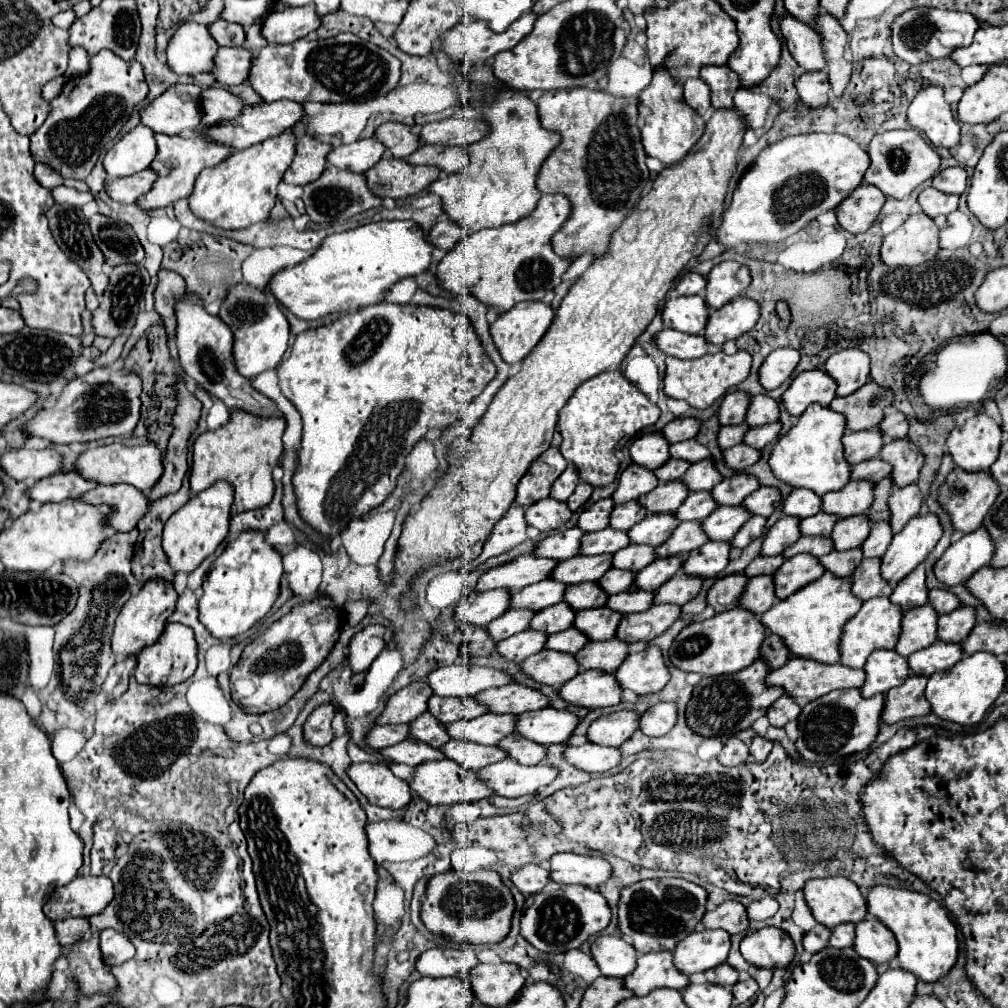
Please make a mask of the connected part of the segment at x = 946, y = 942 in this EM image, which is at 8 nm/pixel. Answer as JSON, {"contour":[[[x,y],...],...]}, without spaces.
{"contour":[[[876,886],[868,890],[868,912],[874,914],[884,926],[888,926],[898,940],[898,964],[900,968],[916,974],[922,982],[938,982],[948,976],[958,960],[958,930],[948,912],[928,896],[898,890],[888,886]]]}

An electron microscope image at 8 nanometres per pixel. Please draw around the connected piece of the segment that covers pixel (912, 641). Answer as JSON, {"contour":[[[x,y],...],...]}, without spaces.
{"contour":[[[930,604],[908,608],[902,618],[902,632],[896,644],[896,652],[908,658],[912,652],[928,648],[936,642],[936,612]]]}

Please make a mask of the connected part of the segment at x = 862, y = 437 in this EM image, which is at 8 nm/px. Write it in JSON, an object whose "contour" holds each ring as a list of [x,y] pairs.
{"contour":[[[862,430],[862,432],[846,432],[842,436],[842,444],[844,444],[844,458],[848,460],[848,464],[858,464],[870,458],[876,458],[880,448],[882,448],[882,436],[880,430]]]}

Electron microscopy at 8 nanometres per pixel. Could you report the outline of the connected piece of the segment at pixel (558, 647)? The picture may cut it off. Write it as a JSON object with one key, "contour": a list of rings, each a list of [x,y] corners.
{"contour":[[[572,626],[572,628],[564,630],[564,632],[556,632],[556,634],[548,636],[544,648],[548,648],[548,650],[556,650],[556,652],[576,654],[586,642],[588,642],[588,638],[582,636],[582,632],[578,632],[578,630]]]}

